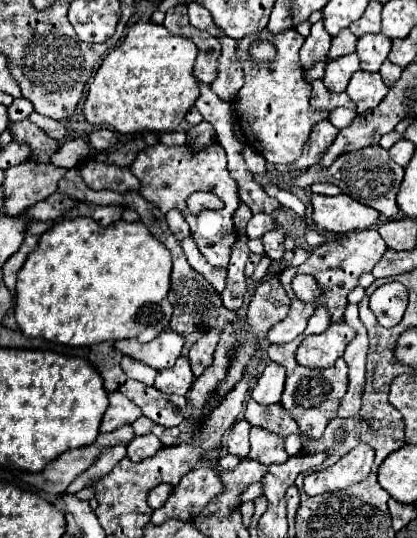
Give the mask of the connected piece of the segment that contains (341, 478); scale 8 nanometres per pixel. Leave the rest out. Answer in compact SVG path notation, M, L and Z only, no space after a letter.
M367 443L357 445L345 457L341 457L333 467L307 475L307 481L305 481L307 495L335 493L339 489L345 489L347 485L367 479L373 465L373 457L375 457L375 451L371 445Z

